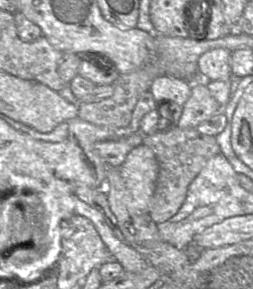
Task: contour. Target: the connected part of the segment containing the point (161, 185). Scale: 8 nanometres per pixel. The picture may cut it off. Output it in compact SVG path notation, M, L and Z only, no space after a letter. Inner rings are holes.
M175 127L168 131L145 135L143 143L154 152L159 165L158 178L149 210L152 220L159 224L167 221L179 211L186 199L190 183L205 164L221 153L221 150L214 136L201 134L196 128Z

